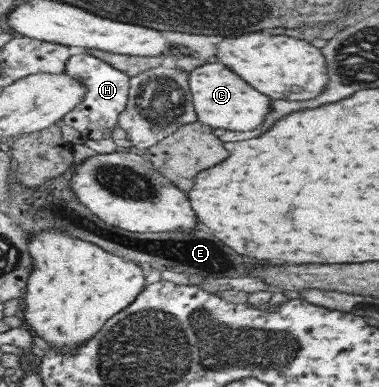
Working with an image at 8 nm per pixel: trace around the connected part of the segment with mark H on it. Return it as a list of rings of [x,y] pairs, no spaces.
[[[92,53],[72,55],[65,68],[67,74],[77,76],[85,84],[85,99],[65,116],[64,122],[79,131],[82,139],[106,140],[112,136],[112,128],[119,124],[122,112],[127,109],[132,77]]]

